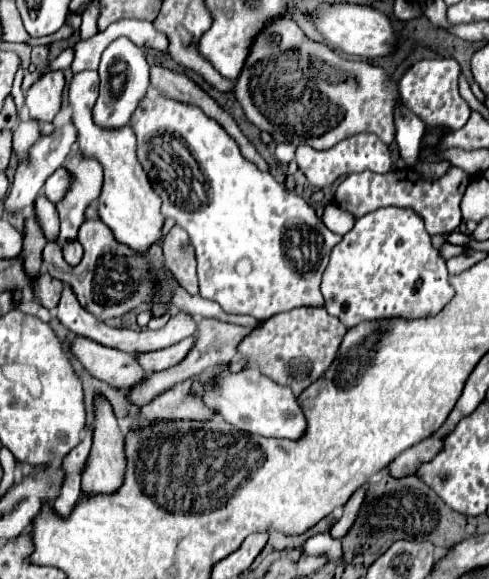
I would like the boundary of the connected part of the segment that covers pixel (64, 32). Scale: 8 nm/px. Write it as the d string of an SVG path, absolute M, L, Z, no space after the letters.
M66 22L64 25L56 32L49 36L44 36L41 38L30 38L27 43L33 47L37 45L48 45L56 41L69 38L73 34L74 30Z

